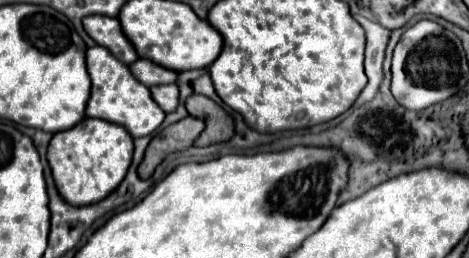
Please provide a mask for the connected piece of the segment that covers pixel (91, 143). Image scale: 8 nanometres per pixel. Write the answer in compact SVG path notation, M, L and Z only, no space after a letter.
M84 118L74 128L52 136L46 158L60 196L68 204L84 206L100 202L118 188L132 162L132 150L132 136L122 126L100 118Z

